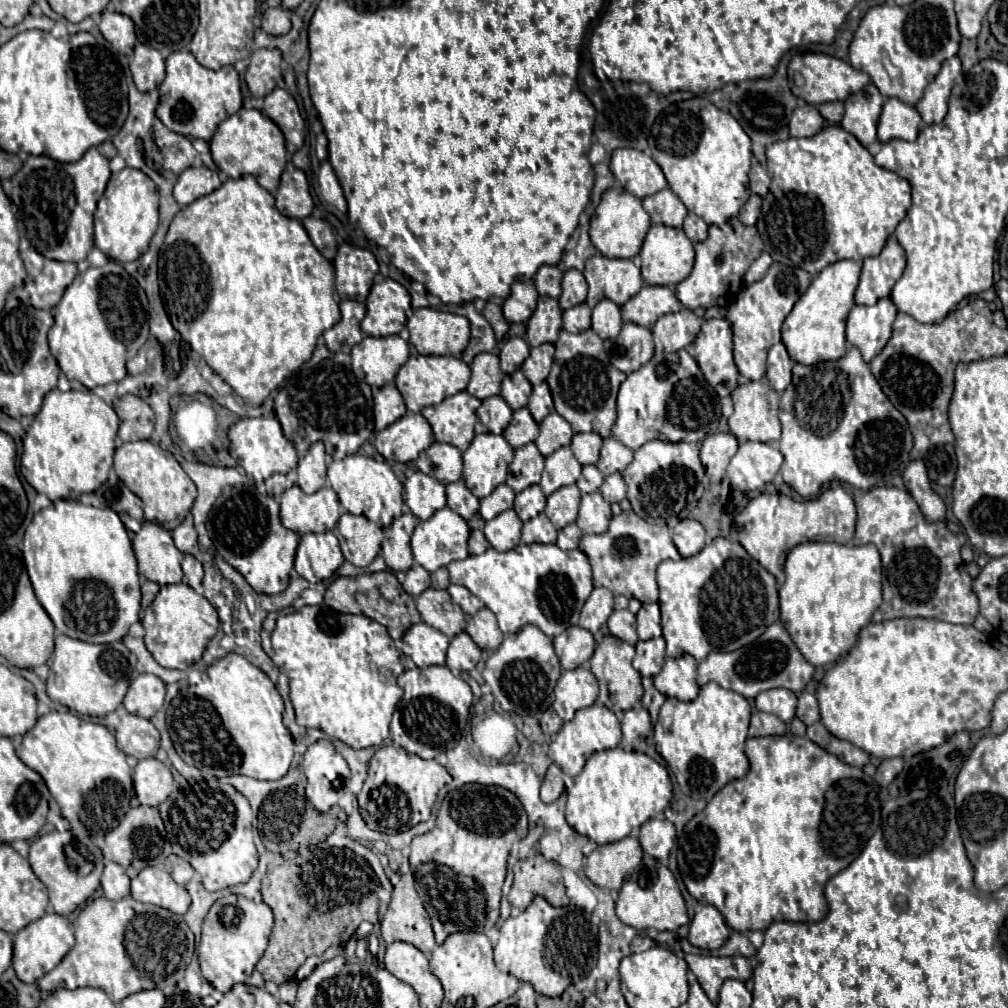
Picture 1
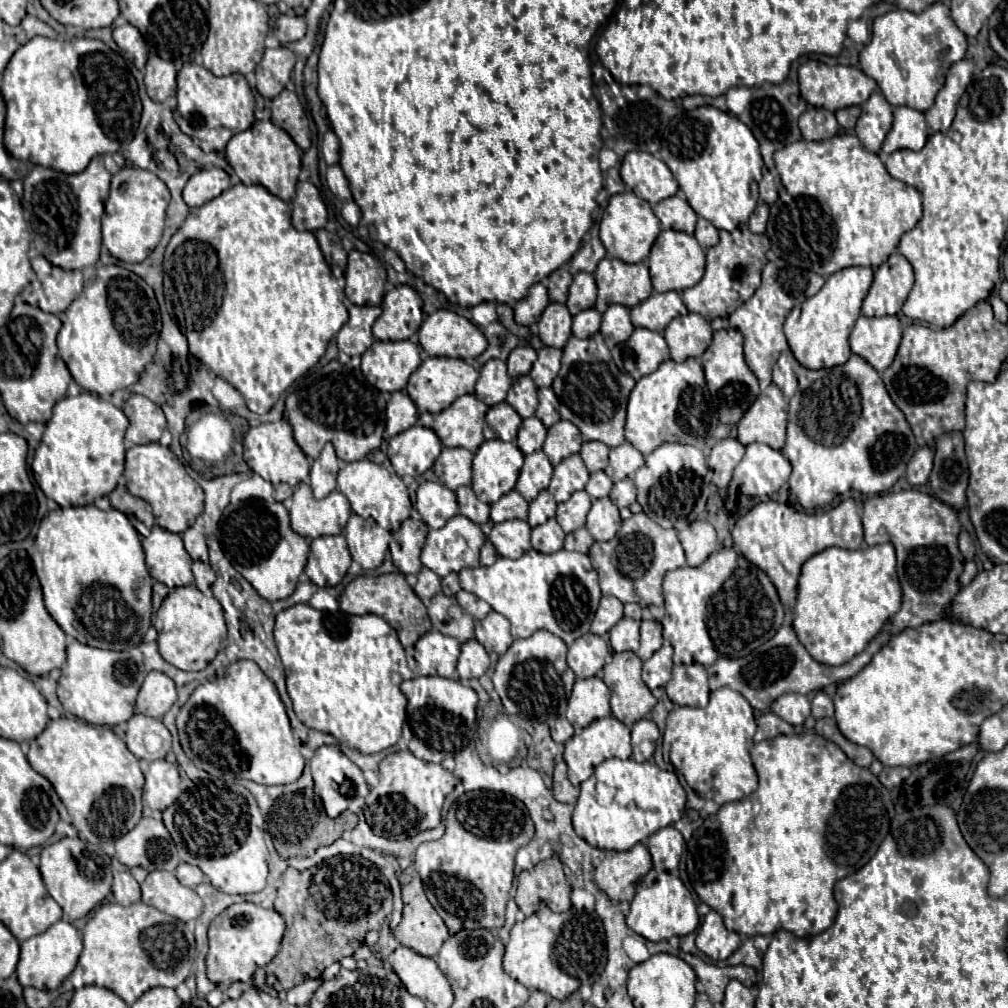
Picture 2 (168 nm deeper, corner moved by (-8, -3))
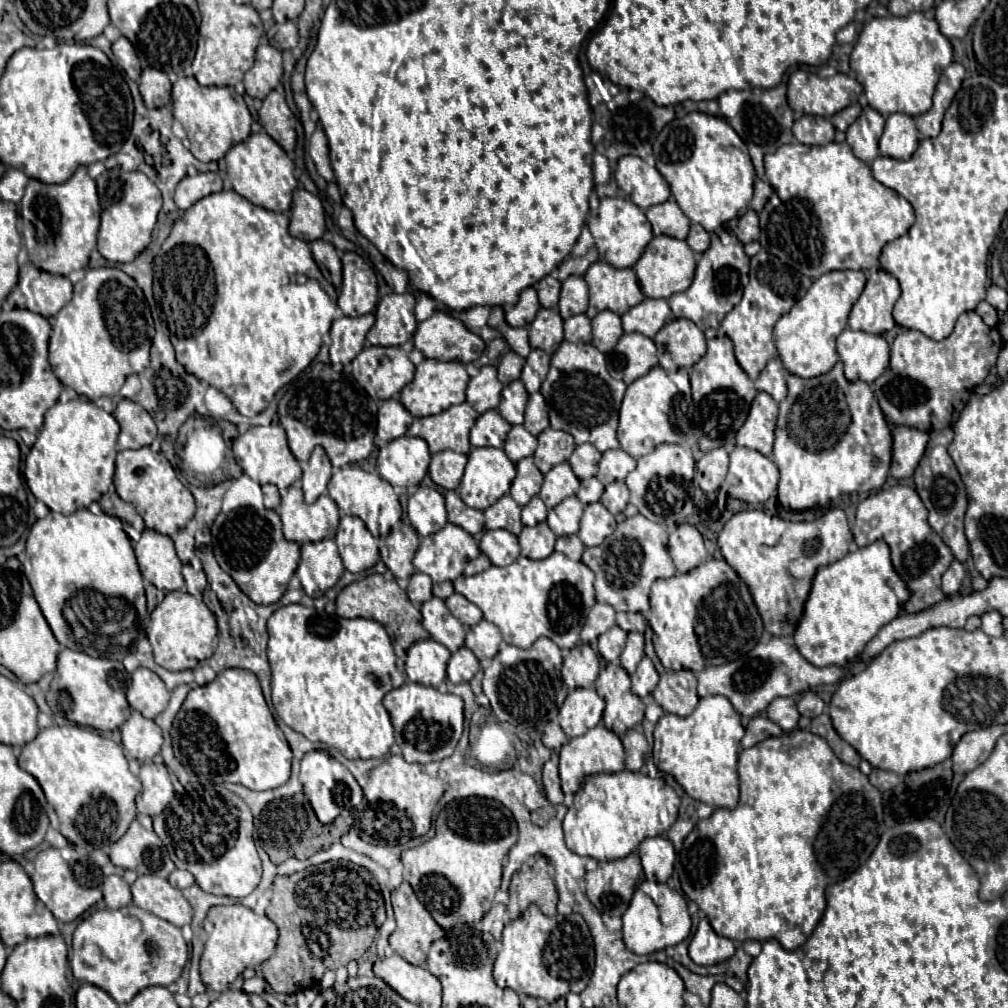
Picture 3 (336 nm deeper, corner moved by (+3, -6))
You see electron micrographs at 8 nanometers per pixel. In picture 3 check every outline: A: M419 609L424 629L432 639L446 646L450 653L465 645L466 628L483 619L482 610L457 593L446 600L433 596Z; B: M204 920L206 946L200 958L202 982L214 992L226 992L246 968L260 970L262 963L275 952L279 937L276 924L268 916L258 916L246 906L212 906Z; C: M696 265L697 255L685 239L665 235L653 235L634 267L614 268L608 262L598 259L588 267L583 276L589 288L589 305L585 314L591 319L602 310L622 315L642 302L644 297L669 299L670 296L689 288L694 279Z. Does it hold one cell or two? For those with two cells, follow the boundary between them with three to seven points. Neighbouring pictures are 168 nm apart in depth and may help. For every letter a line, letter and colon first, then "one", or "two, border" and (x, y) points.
A: two, border (445, 600), (447, 609), (465, 628)
B: one
C: two, border (633, 267), (632, 269), (637, 277), (641, 292), (645, 296)

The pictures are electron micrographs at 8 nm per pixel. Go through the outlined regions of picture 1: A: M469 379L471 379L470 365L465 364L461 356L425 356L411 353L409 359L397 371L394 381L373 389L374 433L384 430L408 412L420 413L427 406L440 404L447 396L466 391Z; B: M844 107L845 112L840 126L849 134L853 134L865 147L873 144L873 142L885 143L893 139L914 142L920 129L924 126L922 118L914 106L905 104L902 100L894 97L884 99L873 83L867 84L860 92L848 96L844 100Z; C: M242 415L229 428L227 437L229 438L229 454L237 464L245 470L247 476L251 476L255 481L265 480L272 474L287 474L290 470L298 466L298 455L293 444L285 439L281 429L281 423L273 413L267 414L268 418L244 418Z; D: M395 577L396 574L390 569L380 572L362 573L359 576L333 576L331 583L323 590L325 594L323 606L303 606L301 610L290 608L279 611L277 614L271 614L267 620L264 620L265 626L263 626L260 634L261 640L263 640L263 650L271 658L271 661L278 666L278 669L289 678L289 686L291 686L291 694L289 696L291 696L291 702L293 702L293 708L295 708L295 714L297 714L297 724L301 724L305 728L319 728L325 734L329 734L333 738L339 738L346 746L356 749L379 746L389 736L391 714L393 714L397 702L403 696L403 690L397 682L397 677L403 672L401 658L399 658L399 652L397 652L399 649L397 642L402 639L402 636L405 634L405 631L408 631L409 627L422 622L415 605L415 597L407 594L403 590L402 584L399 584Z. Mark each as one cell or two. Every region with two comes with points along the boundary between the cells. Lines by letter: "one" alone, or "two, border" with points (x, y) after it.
A: two, border (394, 381), (393, 383), (400, 393), (404, 406), (409, 411)
B: two, border (884, 99), (876, 121), (876, 138), (878, 140)
C: one
D: two, border (324, 605), (343, 613), (364, 613), (380, 623), (396, 642)

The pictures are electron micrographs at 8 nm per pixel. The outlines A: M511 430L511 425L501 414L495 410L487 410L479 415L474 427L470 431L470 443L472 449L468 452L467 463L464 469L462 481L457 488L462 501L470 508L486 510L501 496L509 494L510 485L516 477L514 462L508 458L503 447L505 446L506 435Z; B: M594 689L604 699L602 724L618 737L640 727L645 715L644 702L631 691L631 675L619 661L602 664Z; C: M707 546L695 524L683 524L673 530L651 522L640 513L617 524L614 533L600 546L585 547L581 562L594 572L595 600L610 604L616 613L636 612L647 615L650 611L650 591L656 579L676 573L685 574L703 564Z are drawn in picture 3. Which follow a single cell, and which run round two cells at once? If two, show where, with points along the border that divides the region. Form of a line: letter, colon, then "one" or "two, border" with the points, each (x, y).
A: two, border (472, 447), (492, 446), (502, 448)
B: one
C: two, border (670, 530), (668, 533), (667, 552), (677, 572)

